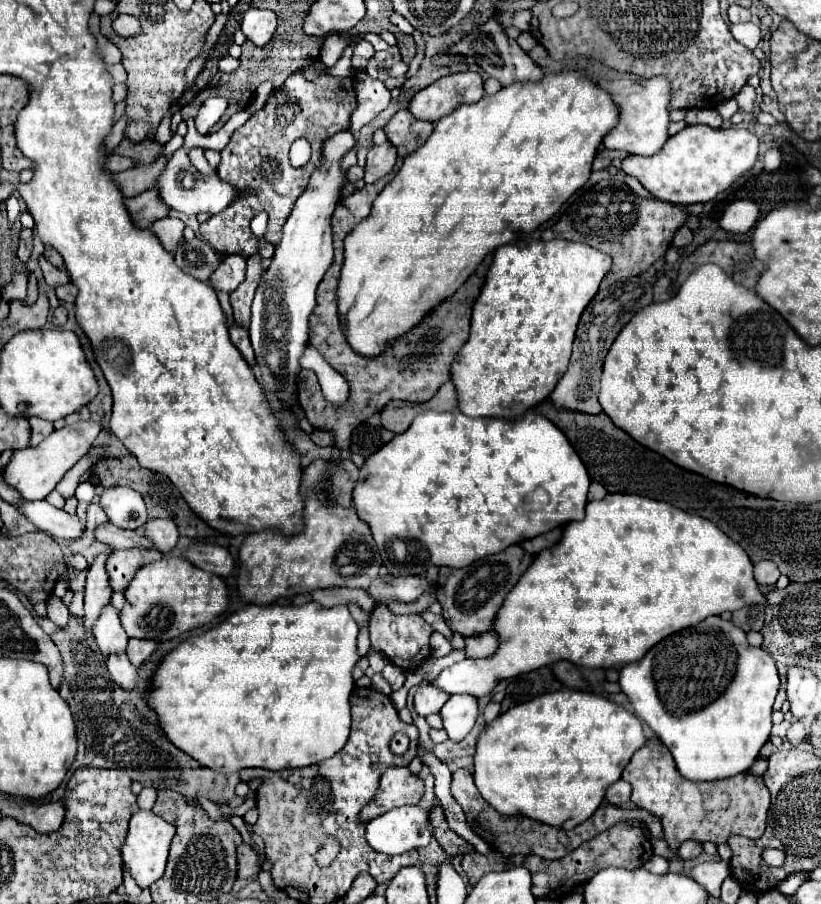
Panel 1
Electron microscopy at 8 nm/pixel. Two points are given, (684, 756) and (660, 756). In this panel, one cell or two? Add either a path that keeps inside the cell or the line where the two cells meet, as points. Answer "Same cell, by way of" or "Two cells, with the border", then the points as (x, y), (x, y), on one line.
Two cells, with the border (650, 733), (656, 734), (662, 740), (662, 743), (670, 750), (682, 777), (690, 781), (712, 782), (724, 780), (749, 771)

